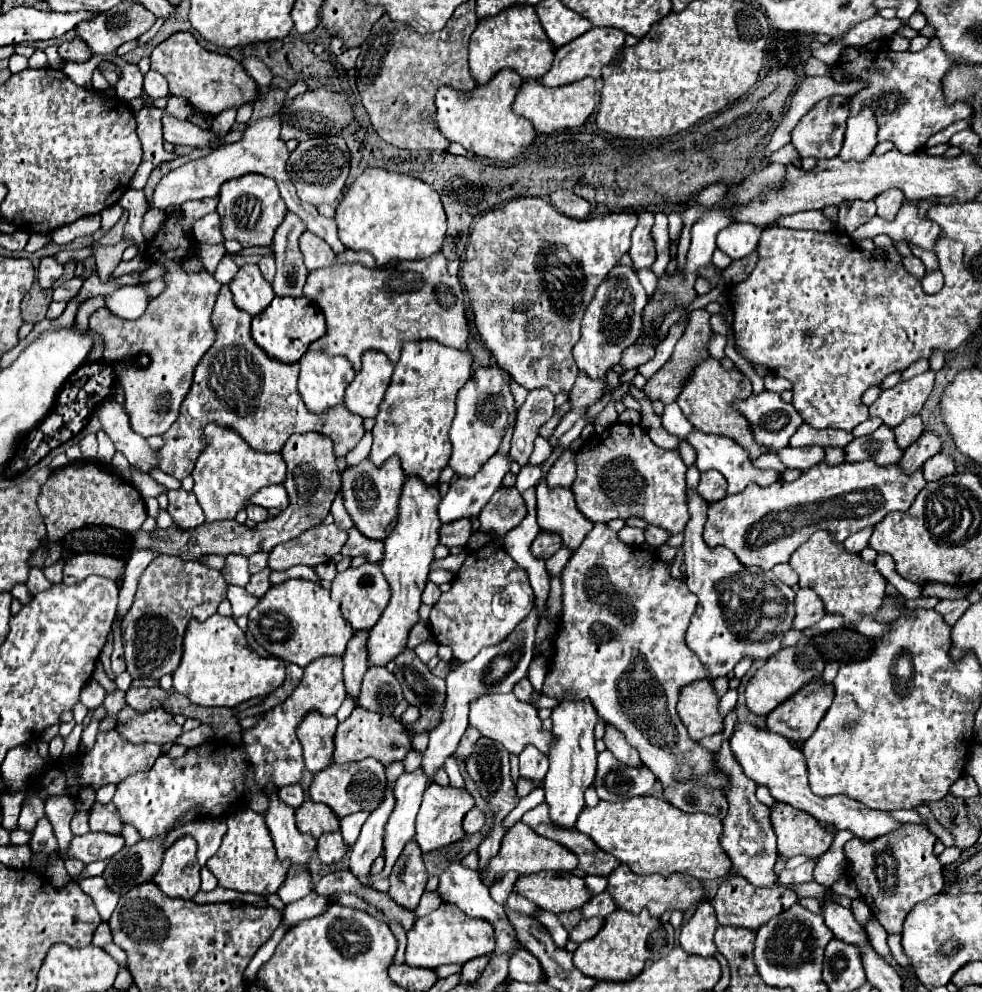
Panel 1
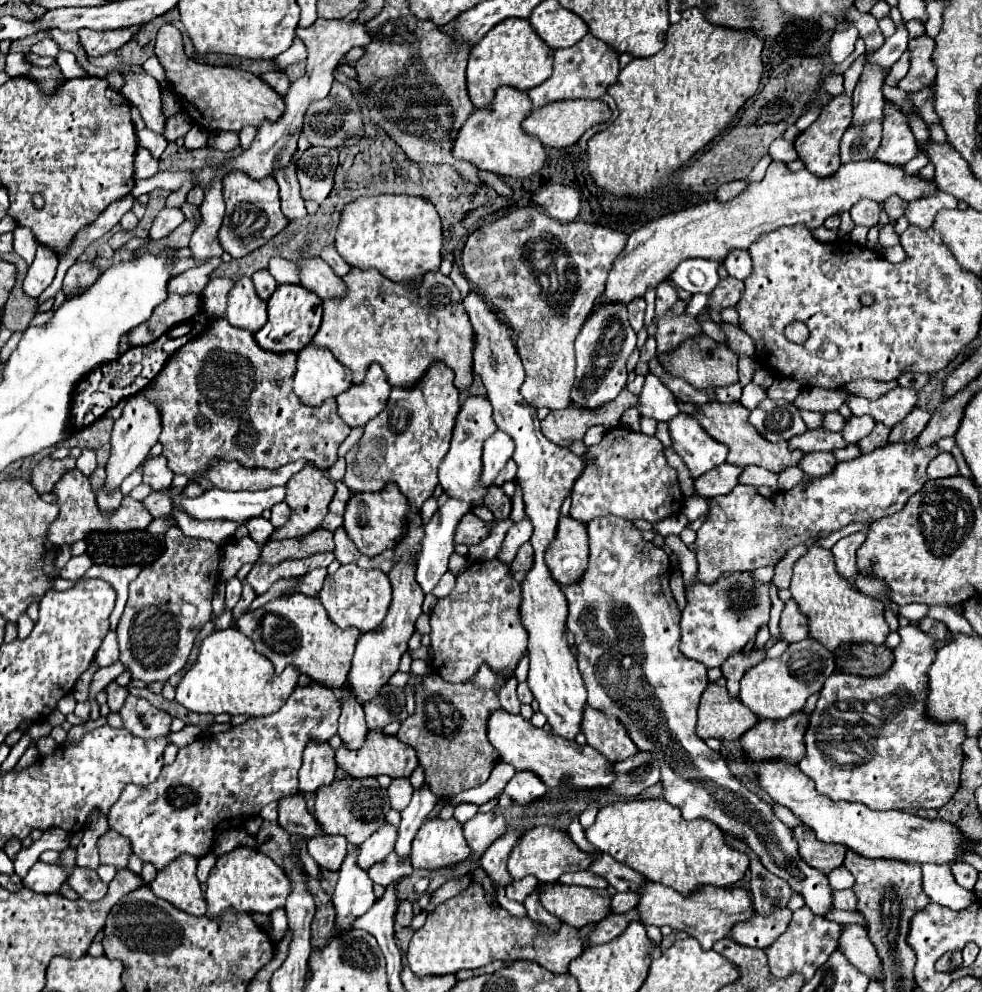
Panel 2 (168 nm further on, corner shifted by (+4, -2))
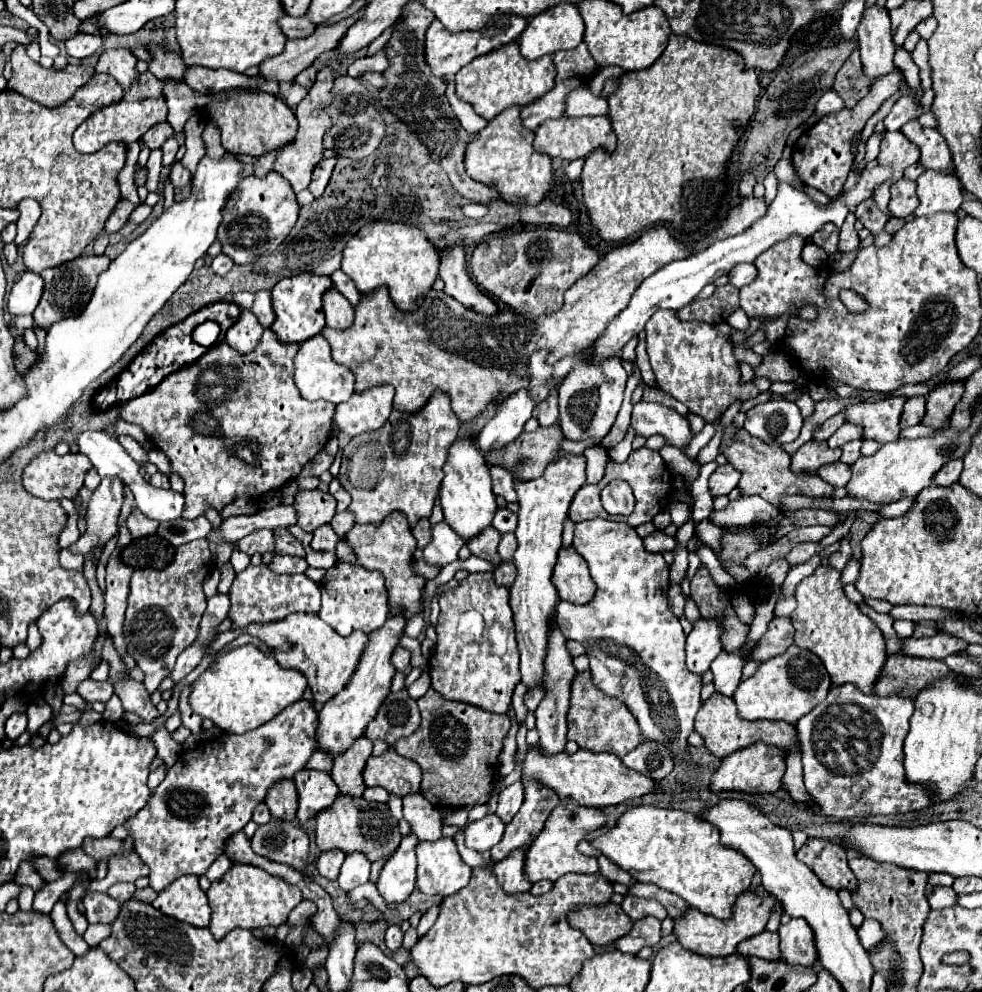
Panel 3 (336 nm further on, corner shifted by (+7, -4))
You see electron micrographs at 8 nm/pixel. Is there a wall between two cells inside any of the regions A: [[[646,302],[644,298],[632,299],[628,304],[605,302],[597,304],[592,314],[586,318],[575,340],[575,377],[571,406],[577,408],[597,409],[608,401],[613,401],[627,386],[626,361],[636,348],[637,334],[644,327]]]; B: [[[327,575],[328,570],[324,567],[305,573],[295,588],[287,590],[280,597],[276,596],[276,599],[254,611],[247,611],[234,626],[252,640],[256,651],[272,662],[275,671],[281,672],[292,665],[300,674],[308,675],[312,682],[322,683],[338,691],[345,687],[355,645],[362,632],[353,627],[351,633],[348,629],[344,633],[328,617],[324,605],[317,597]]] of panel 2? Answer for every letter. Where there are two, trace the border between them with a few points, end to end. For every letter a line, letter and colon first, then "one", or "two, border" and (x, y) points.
A: two, border (627, 304), (625, 307), (627, 309), (627, 320), (636, 334)
B: two, border (286, 593), (301, 592), (316, 596)

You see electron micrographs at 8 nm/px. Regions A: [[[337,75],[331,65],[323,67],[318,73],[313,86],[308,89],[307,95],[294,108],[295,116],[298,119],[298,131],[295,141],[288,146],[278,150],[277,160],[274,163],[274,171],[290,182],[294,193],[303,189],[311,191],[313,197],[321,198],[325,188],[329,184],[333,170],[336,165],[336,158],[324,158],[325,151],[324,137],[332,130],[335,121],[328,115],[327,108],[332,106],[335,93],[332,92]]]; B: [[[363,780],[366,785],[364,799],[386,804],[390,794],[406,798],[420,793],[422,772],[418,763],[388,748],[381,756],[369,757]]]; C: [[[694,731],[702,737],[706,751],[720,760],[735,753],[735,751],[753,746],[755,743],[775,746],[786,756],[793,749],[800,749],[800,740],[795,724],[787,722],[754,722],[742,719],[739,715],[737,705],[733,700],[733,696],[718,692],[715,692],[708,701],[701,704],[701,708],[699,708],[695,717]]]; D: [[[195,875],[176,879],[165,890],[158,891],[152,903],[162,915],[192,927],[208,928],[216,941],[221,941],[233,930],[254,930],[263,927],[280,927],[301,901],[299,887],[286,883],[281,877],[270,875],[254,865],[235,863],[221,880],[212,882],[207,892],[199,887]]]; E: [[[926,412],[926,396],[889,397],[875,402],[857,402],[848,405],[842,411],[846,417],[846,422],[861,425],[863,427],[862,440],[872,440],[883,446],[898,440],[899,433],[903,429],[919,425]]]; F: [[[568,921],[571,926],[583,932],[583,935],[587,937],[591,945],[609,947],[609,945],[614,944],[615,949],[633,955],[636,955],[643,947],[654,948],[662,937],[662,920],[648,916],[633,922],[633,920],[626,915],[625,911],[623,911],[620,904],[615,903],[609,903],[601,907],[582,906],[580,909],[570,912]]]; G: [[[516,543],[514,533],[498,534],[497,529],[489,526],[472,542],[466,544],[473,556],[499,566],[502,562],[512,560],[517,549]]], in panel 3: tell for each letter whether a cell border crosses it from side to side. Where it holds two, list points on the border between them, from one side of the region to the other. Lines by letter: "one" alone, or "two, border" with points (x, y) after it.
A: two, border (324, 158), (313, 170), (308, 188)
B: two, border (366, 788), (381, 786), (389, 794)
C: one
D: two, border (206, 892), (207, 902), (211, 909), (208, 928)
E: two, border (906, 398), (899, 418), (899, 427), (901, 429)
F: two, border (634, 922), (630, 931), (613, 943)
G: two, border (502, 534), (497, 546), (497, 552), (502, 561)

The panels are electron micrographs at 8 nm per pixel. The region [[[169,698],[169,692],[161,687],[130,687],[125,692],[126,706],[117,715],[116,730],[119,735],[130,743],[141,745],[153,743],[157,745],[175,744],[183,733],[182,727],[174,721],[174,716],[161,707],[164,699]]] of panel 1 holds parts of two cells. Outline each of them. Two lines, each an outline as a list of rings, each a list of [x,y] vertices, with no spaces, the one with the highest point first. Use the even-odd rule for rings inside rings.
[[[130,687],[125,692],[126,706],[133,707],[136,711],[145,712],[152,708],[161,707],[164,699],[169,698],[169,692],[161,687]]]
[[[125,706],[117,715],[115,728],[122,738],[136,745],[175,744],[178,736],[183,733],[182,727],[174,721],[174,716],[162,707],[139,712],[133,707]]]

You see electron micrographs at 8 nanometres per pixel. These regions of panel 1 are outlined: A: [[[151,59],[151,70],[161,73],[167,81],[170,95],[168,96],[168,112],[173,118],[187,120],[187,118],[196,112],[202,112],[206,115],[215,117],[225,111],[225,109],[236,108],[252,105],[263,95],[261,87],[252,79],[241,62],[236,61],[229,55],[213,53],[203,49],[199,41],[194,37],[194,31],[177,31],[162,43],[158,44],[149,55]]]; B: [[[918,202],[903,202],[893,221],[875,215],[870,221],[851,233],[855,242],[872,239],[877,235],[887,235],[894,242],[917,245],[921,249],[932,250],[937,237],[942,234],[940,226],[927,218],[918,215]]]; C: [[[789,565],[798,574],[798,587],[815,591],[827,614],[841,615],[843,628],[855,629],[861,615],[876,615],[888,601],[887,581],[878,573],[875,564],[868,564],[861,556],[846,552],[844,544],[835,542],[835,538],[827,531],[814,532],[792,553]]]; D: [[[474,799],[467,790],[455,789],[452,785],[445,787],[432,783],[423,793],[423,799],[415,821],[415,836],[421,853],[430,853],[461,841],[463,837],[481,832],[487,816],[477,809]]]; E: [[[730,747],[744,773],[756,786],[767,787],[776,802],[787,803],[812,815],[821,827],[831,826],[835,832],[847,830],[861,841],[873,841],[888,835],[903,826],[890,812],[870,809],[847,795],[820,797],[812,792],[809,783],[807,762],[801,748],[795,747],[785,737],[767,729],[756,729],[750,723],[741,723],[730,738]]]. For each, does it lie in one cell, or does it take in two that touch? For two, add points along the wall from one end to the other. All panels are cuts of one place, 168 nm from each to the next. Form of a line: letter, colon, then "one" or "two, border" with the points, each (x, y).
A: two, border (170, 95), (183, 96), (191, 104), (194, 111)
B: one
C: one
D: two, border (474, 807), (462, 820), (462, 828), (467, 833)
E: one

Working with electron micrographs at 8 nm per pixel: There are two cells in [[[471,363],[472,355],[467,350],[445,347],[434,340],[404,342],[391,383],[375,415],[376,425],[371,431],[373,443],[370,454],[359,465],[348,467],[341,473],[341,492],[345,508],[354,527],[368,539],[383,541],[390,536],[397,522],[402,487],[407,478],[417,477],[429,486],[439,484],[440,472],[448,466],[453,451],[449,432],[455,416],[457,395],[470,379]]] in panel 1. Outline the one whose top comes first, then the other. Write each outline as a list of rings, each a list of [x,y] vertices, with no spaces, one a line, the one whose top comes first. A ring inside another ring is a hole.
[[[434,340],[404,342],[391,383],[375,415],[368,460],[381,467],[396,456],[407,478],[417,477],[426,485],[437,486],[440,472],[448,466],[453,451],[449,432],[457,395],[471,376],[471,363],[472,355],[467,350],[445,347]]]
[[[396,456],[376,467],[370,460],[363,459],[359,465],[348,467],[341,473],[341,492],[346,510],[354,527],[368,539],[383,541],[393,531],[399,515],[399,501],[405,480],[400,459]]]

